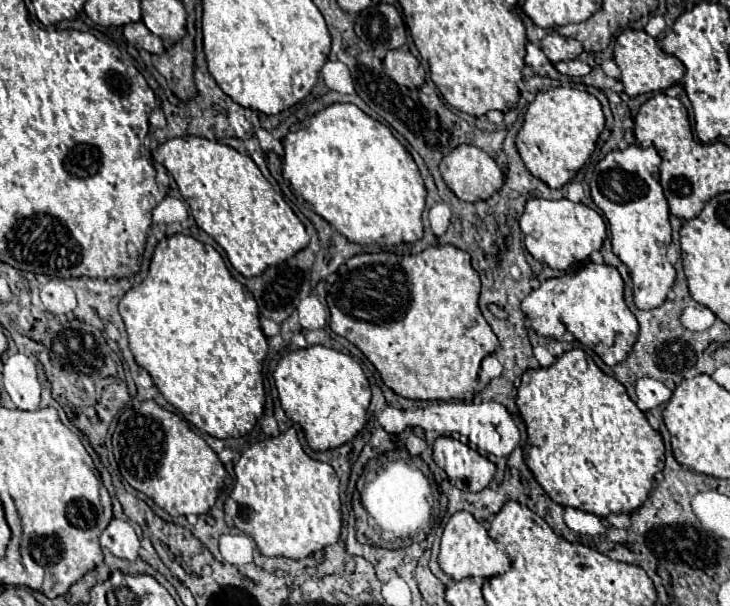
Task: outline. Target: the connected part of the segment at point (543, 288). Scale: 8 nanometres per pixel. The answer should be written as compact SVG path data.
M587 262L581 270L545 280L523 300L523 312L531 318L531 328L541 334L559 340L569 330L583 346L591 348L607 366L623 362L639 332L637 318L623 300L623 278L617 268L607 264Z

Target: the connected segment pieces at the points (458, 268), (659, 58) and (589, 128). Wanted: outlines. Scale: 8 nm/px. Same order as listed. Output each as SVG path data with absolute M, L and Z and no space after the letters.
M445 244L429 246L419 254L399 260L393 252L357 254L339 270L339 280L327 294L331 330L355 344L377 368L383 382L399 396L413 400L463 400L471 402L477 390L481 360L499 348L499 340L483 318L477 302L481 280L465 250Z
M623 30L615 40L613 60L617 62L617 66L621 70L621 82L625 86L627 96L639 96L639 94L655 92L655 90L667 90L669 86L677 84L685 74L683 62L677 60L675 56L663 52L659 48L657 40L651 38L645 30Z
M549 88L537 94L525 112L523 128L517 134L517 150L527 170L549 188L561 188L575 178L577 170L589 160L597 138L605 128L601 102L585 90Z

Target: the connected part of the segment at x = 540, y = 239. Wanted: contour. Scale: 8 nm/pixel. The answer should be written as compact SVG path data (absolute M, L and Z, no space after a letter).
M531 198L525 206L525 212L519 220L521 230L525 232L525 248L527 252L539 260L541 264L547 264L555 270L567 270L575 262L581 262L589 258L591 252L599 250L605 236L605 220L599 212L585 204L573 204L567 198L561 200L543 200L543 198Z

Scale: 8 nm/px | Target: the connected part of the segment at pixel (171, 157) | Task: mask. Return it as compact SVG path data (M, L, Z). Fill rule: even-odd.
M185 136L167 140L152 156L175 178L197 226L225 250L231 266L245 278L261 276L269 266L293 258L309 244L305 226L295 212L265 180L255 162L235 148L217 140Z

